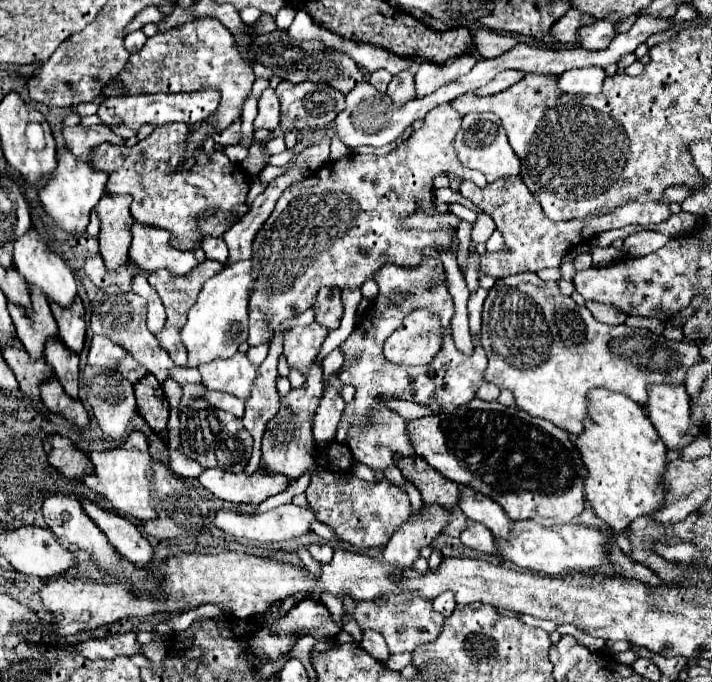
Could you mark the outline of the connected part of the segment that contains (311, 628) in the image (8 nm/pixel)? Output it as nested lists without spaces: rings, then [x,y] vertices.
[[[308,596],[298,602],[286,616],[278,618],[270,628],[272,634],[310,634],[316,640],[332,640],[342,630],[344,620],[346,616],[340,622],[334,622],[328,608],[322,602],[316,602],[316,598]]]

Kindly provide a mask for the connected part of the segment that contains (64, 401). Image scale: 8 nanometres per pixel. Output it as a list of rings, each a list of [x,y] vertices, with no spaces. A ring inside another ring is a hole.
[[[48,380],[48,382],[44,382],[44,384],[40,386],[40,394],[42,394],[44,406],[46,406],[50,412],[54,412],[54,414],[58,414],[58,416],[70,420],[72,424],[76,424],[76,426],[80,426],[80,428],[88,428],[88,426],[90,426],[90,418],[88,418],[86,408],[82,406],[82,402],[72,400],[72,398],[62,390],[62,386],[60,386],[58,380]]]

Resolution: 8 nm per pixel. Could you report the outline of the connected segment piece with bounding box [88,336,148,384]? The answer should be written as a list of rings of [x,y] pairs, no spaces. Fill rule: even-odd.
[[[104,336],[92,338],[90,352],[88,352],[88,364],[118,370],[132,384],[136,384],[148,376],[148,370],[144,370],[144,366],[140,366],[132,358],[132,354],[128,354],[128,350],[124,350],[122,346],[116,346],[114,342],[110,342]]]

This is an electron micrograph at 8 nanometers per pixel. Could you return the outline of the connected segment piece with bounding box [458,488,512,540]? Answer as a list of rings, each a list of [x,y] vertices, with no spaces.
[[[462,488],[460,492],[460,510],[474,522],[484,524],[494,538],[508,540],[510,538],[510,526],[512,520],[508,514],[496,504],[492,498],[486,498],[484,494],[472,490],[472,488]]]

